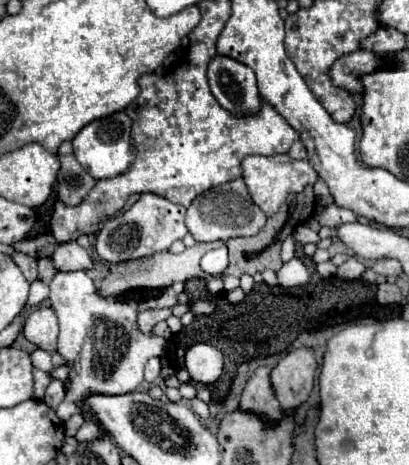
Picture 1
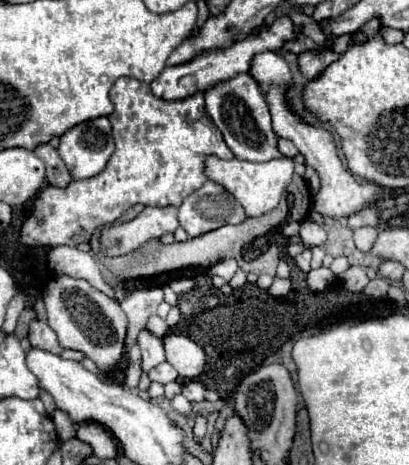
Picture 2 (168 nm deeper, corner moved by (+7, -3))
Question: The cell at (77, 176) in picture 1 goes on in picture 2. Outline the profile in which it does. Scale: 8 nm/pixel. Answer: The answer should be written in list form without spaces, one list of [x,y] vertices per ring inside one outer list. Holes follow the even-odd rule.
[[[39,145],[35,149],[35,153],[47,165],[47,181],[49,181],[49,185],[55,185],[55,187],[65,189],[73,181],[73,177],[69,175],[69,169],[65,167],[61,155],[51,145]]]

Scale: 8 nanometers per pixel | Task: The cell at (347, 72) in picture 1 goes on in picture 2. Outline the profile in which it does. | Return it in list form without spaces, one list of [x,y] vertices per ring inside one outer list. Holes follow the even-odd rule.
[[[317,51],[317,53],[303,53],[299,55],[299,69],[307,79],[319,77],[339,55],[335,51]]]

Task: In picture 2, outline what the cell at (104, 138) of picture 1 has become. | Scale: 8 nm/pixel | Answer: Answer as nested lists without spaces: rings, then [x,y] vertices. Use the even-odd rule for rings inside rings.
[[[97,117],[75,125],[61,135],[59,155],[69,167],[73,179],[89,179],[105,169],[115,151],[111,121]]]

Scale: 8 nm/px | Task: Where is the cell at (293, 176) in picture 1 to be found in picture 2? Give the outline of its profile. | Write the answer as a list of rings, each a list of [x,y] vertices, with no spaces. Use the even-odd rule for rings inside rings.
[[[207,157],[205,161],[205,173],[211,181],[223,185],[245,209],[247,217],[261,217],[277,207],[281,201],[283,191],[289,187],[291,177],[293,177],[293,159],[287,157],[277,157],[265,163],[251,163],[251,161],[241,161],[241,159],[219,159],[219,157]]]

